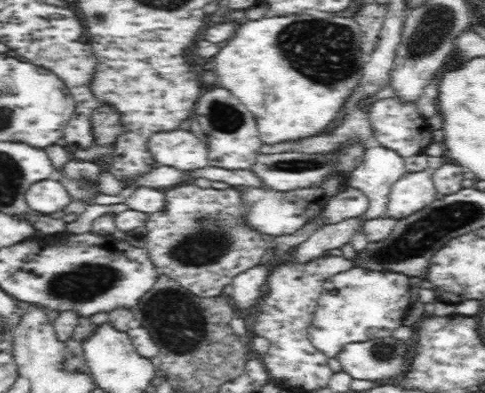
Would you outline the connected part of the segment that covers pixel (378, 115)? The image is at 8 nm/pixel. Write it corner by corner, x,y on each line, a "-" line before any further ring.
385,98
372,105
372,122
374,144
395,150
404,158
424,153
427,146
432,144
433,134
425,116
417,112
416,102
404,102
401,98

